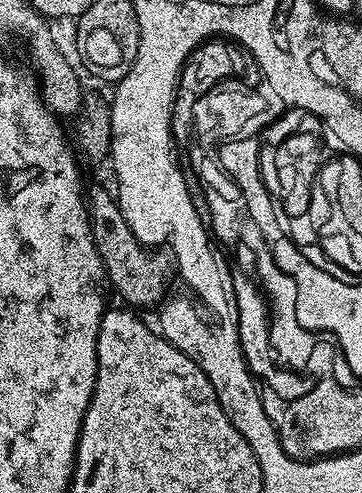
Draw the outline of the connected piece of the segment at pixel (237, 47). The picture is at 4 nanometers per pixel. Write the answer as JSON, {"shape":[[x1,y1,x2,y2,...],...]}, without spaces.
{"shape":[[205,32,205,39,197,45,199,51,191,59,183,59,178,64,176,82,171,91,171,106,167,108,167,121,185,121,189,111,201,103,203,97,199,93,213,93,221,87,241,87,249,89,253,83,267,83,263,77,263,71,259,67,259,61,249,59,245,53,245,41,243,37,234,38,233,35,225,35,224,32]]}

